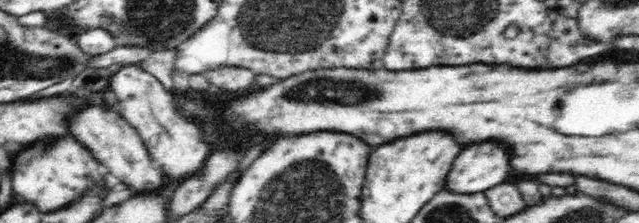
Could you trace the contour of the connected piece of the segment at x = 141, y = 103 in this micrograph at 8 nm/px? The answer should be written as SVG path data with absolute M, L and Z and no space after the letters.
M140 63L124 64L109 78L108 93L110 97L116 95L114 108L134 129L138 129L152 161L158 163L166 178L180 183L185 178L191 178L198 170L201 171L202 163L212 147L206 145L202 131L198 131L190 119L178 113L170 91L154 75L140 67Z

